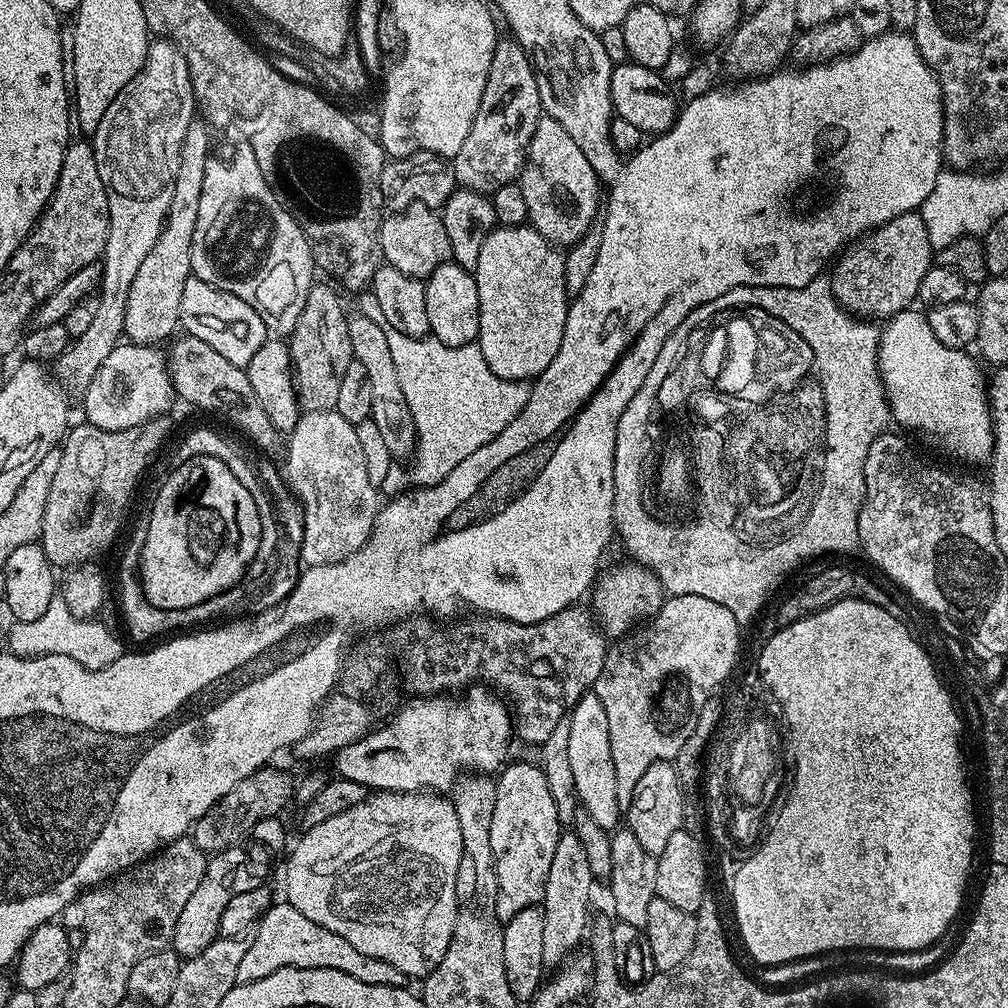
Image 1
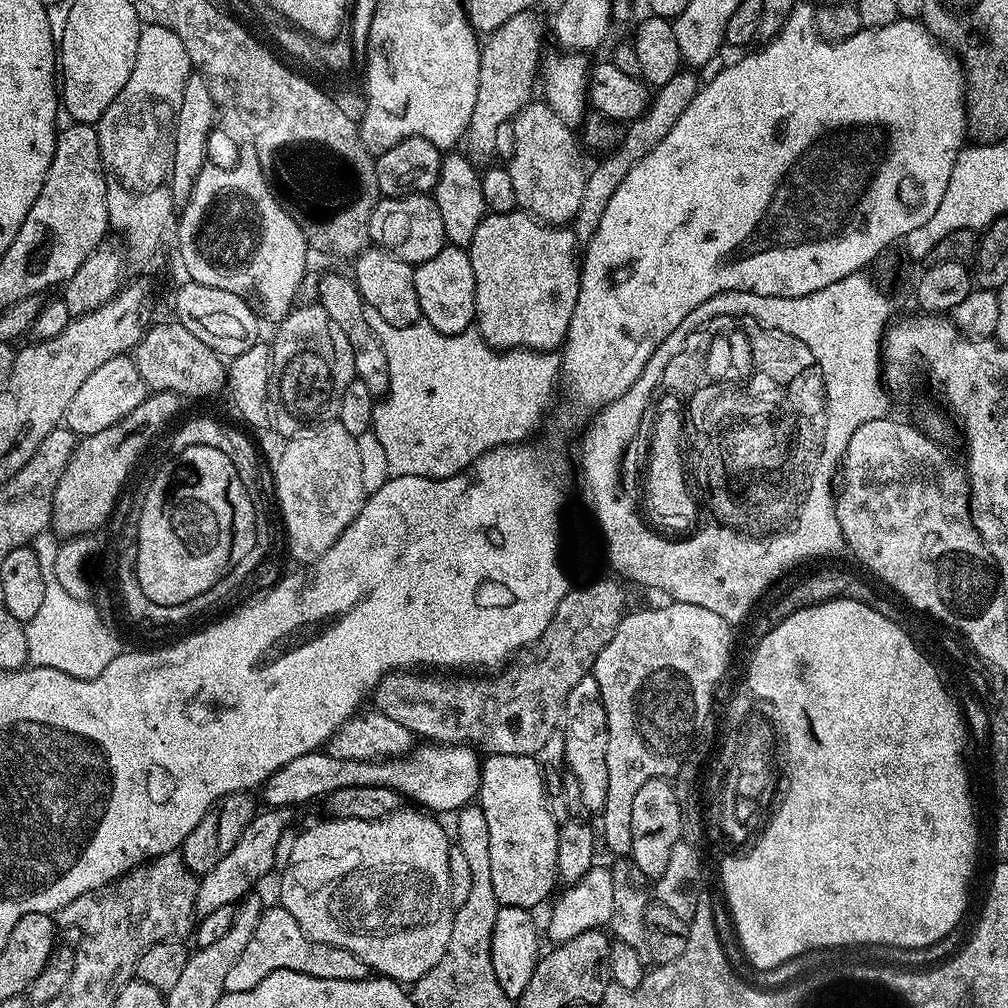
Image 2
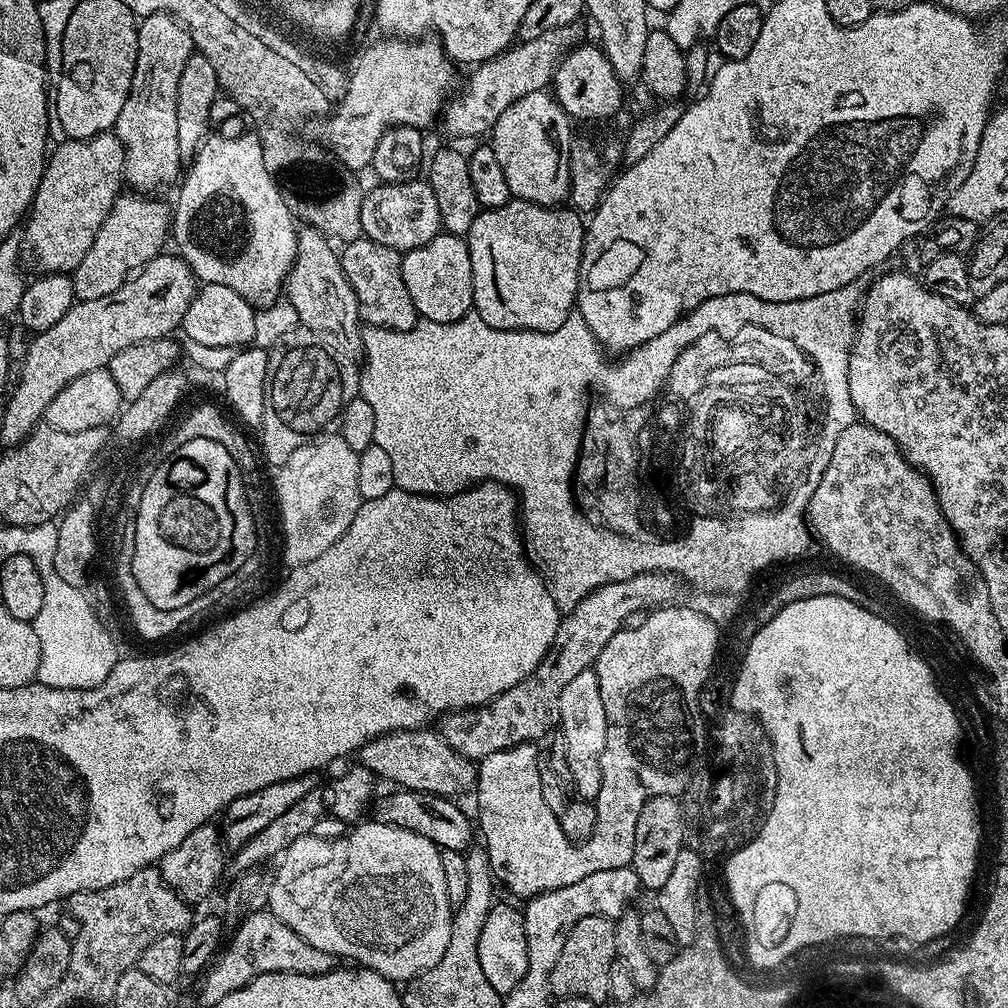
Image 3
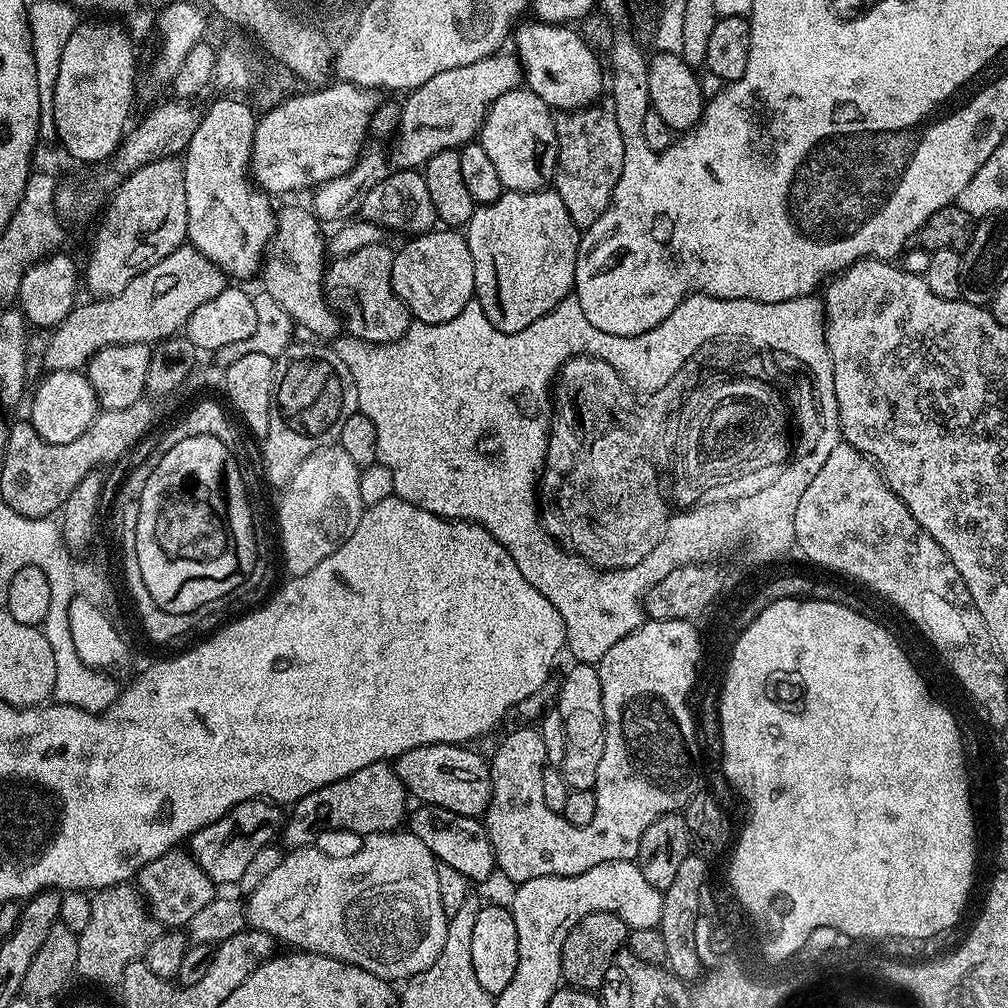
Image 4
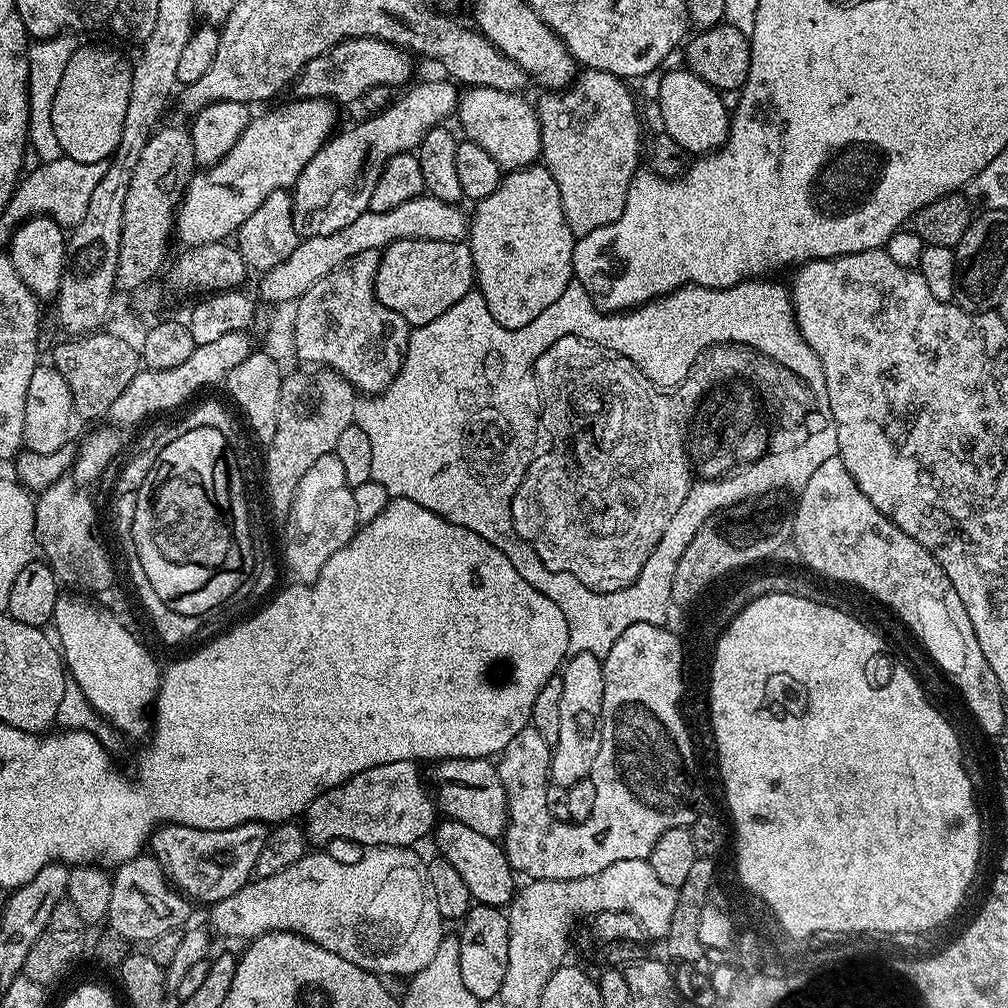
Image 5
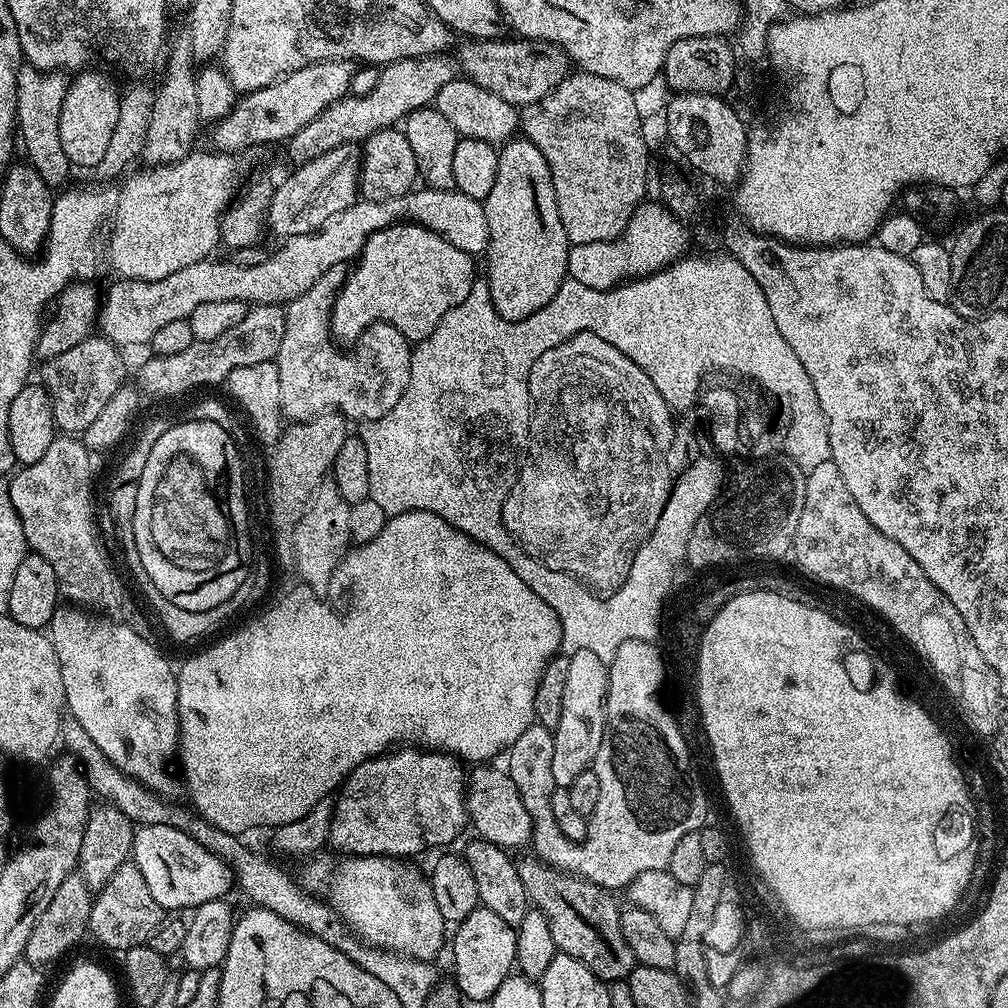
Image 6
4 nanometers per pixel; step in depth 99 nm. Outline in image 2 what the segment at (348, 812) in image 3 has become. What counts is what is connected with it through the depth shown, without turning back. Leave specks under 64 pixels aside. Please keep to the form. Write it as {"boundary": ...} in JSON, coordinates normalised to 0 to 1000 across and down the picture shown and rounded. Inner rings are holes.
{"boundary":[[[269,802],[250,811],[250,814],[238,826],[234,838],[219,849],[207,865],[197,870],[192,898],[195,906],[216,904],[226,898],[233,898],[239,891],[247,888],[245,885],[269,863],[270,856],[274,853],[274,844],[278,841],[278,828],[289,819],[290,808],[290,802]]]}

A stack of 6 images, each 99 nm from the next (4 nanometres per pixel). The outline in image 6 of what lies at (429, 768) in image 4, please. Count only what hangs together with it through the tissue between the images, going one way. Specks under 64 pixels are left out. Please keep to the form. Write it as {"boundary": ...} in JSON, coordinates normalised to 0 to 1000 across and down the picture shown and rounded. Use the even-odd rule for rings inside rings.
{"boundary":[[[472,760],[462,770],[462,793],[464,795],[464,813],[467,820],[472,820],[471,828],[477,833],[501,843],[516,841],[528,832],[528,813],[518,800],[514,780],[504,771],[499,761]]]}

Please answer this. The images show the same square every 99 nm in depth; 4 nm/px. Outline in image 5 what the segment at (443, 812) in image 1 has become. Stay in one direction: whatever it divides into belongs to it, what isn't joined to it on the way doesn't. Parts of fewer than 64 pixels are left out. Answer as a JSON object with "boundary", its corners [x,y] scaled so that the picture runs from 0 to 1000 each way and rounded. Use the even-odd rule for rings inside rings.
{"boundary":[[[412,840],[367,841],[360,846],[362,849],[346,857],[324,849],[321,843],[307,844],[292,859],[284,859],[284,863],[276,867],[251,872],[240,879],[240,883],[228,887],[228,891],[220,891],[209,898],[210,917],[216,928],[241,935],[249,935],[265,925],[292,925],[378,970],[407,970],[431,950],[442,928],[442,915],[435,907],[431,883],[427,883],[425,858],[422,850],[417,850],[413,844]]]}

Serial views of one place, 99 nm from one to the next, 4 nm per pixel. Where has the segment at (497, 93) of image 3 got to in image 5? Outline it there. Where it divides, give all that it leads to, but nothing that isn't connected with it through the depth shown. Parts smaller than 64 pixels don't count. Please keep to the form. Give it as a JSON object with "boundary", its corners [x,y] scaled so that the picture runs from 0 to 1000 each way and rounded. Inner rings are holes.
{"boundary":[[[447,78],[421,79],[411,87],[406,86],[398,99],[390,98],[383,107],[372,113],[366,114],[358,123],[345,127],[342,131],[334,130],[324,142],[304,161],[300,173],[288,188],[290,195],[290,223],[294,225],[299,235],[318,234],[331,232],[331,228],[339,228],[339,224],[347,224],[351,216],[358,210],[365,209],[367,192],[388,155],[397,151],[409,151],[416,148],[419,137],[428,127],[439,124],[444,114],[451,112],[454,107],[454,87]]]}

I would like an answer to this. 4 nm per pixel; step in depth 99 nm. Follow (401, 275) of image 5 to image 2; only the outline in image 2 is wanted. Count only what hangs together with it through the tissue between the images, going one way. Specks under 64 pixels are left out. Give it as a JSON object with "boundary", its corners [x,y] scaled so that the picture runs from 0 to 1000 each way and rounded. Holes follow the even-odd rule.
{"boundary":[[[442,244],[431,256],[412,263],[412,268],[411,288],[415,288],[417,313],[424,321],[443,333],[465,328],[472,316],[472,285],[463,249]]]}

